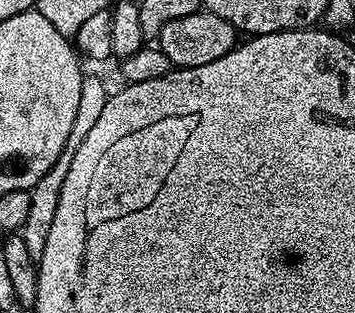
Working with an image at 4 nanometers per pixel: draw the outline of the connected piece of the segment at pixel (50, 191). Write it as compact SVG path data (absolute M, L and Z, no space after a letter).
M87 74L82 80L80 105L76 108L76 121L72 121L72 130L68 133L68 141L64 145L60 157L56 157L56 165L52 165L49 173L40 177L36 186L29 190L32 206L28 209L28 221L24 221L20 233L24 237L24 245L28 245L28 253L32 253L36 257L44 253L44 241L48 241L48 229L52 229L52 217L56 217L56 205L60 205L60 189L64 185L68 165L72 165L72 157L76 157L76 149L80 149L84 137L88 137L89 131L92 130L92 125L96 125L100 113L104 110L107 98L108 90L106 91L105 85L96 76Z

